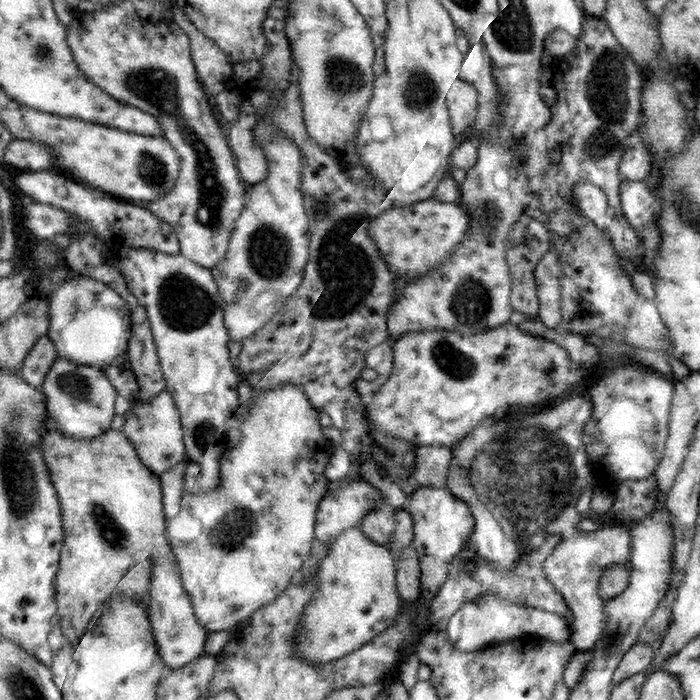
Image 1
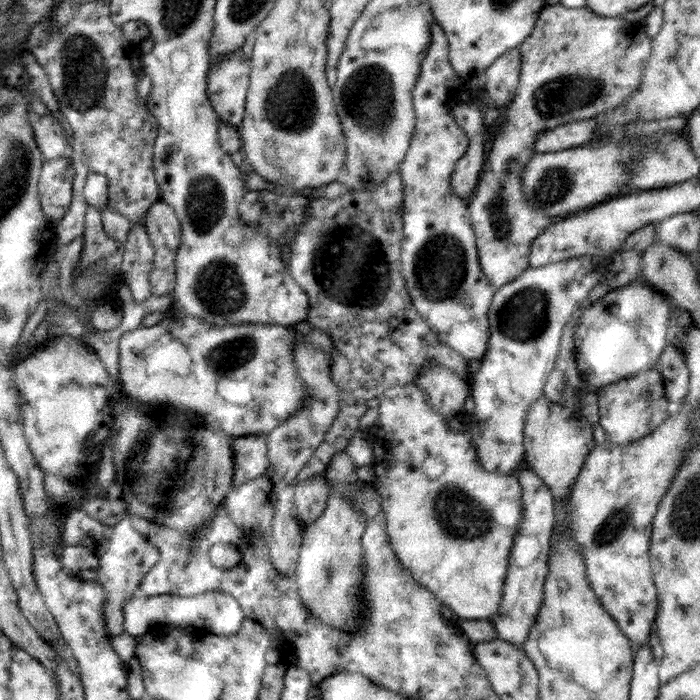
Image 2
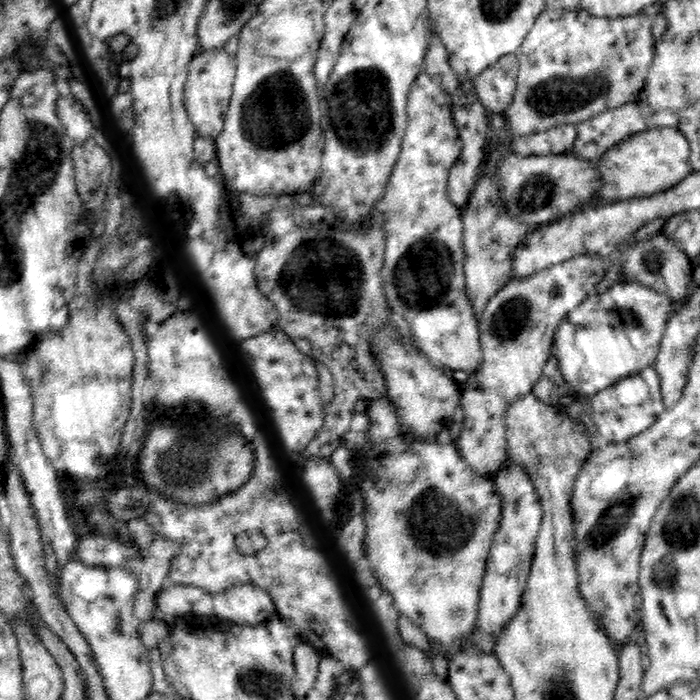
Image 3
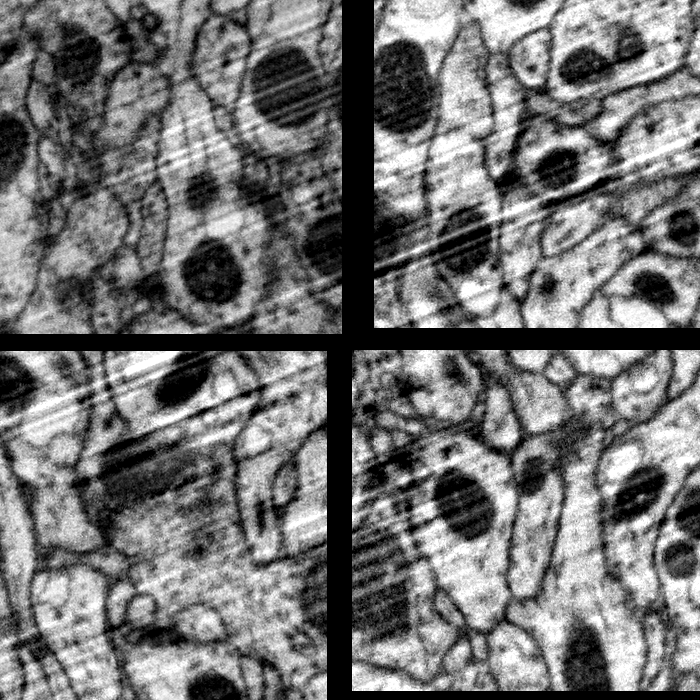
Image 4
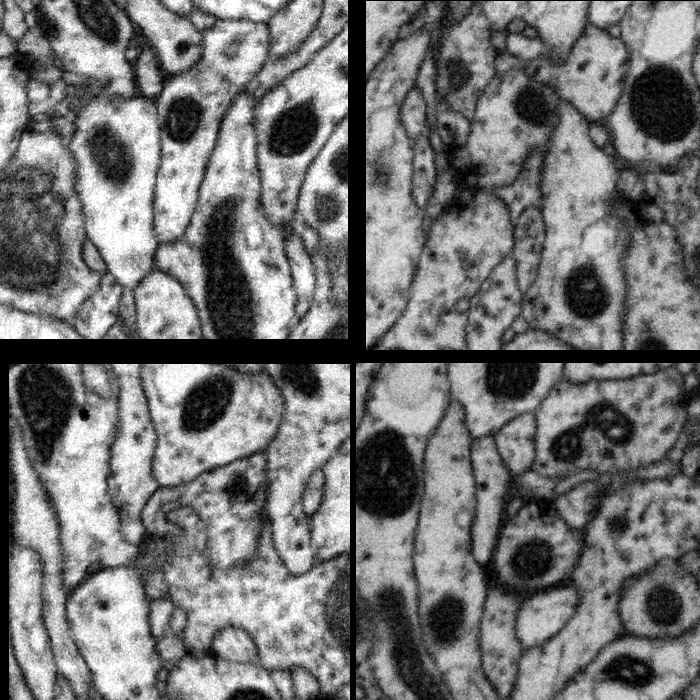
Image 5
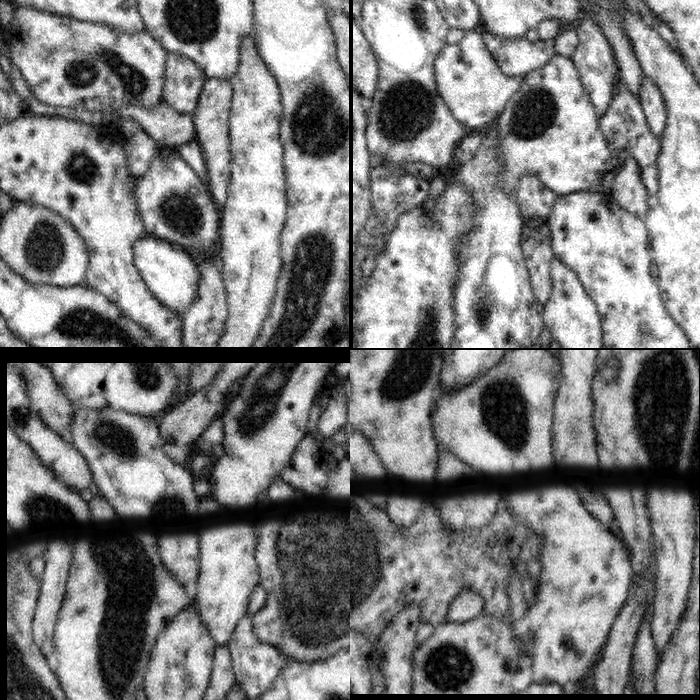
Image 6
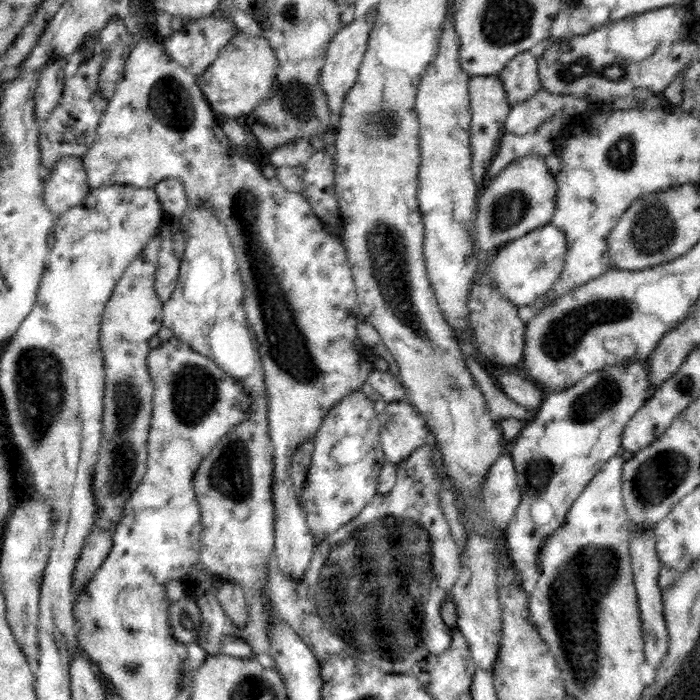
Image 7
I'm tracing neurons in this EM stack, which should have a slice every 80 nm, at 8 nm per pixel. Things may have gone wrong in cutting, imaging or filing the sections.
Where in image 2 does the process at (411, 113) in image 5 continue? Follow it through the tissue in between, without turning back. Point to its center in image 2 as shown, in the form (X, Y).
(50, 138)

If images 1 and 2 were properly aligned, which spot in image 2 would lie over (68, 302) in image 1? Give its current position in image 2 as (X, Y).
(640, 316)

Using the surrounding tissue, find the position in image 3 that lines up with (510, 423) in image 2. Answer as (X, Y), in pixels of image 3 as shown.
(497, 429)

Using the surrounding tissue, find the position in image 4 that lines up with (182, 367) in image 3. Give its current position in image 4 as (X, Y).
(131, 381)

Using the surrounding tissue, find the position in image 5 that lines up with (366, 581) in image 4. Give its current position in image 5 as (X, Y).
(11, 229)

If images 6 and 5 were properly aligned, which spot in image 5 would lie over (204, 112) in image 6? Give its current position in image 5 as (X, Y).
(500, 470)

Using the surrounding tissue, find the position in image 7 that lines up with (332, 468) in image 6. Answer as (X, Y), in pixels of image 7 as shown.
(375, 429)

